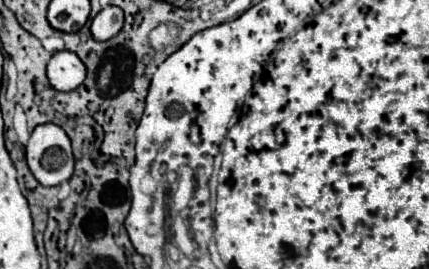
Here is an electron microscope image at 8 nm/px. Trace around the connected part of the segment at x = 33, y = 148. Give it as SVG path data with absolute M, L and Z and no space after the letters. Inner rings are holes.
M55 123L37 125L37 129L33 129L25 147L25 159L31 173L45 187L59 185L73 175L71 141Z

